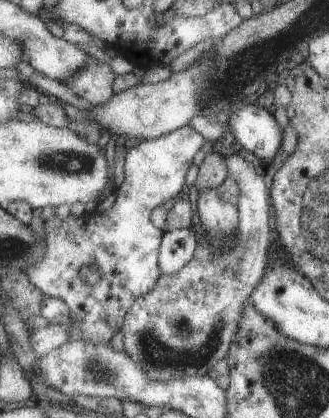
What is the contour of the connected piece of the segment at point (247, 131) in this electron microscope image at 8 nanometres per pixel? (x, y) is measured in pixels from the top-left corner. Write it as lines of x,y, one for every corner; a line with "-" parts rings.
251,100
238,112
231,112
228,138
237,142
241,150
253,152
265,166
270,164
279,152
283,132
270,110
253,106

